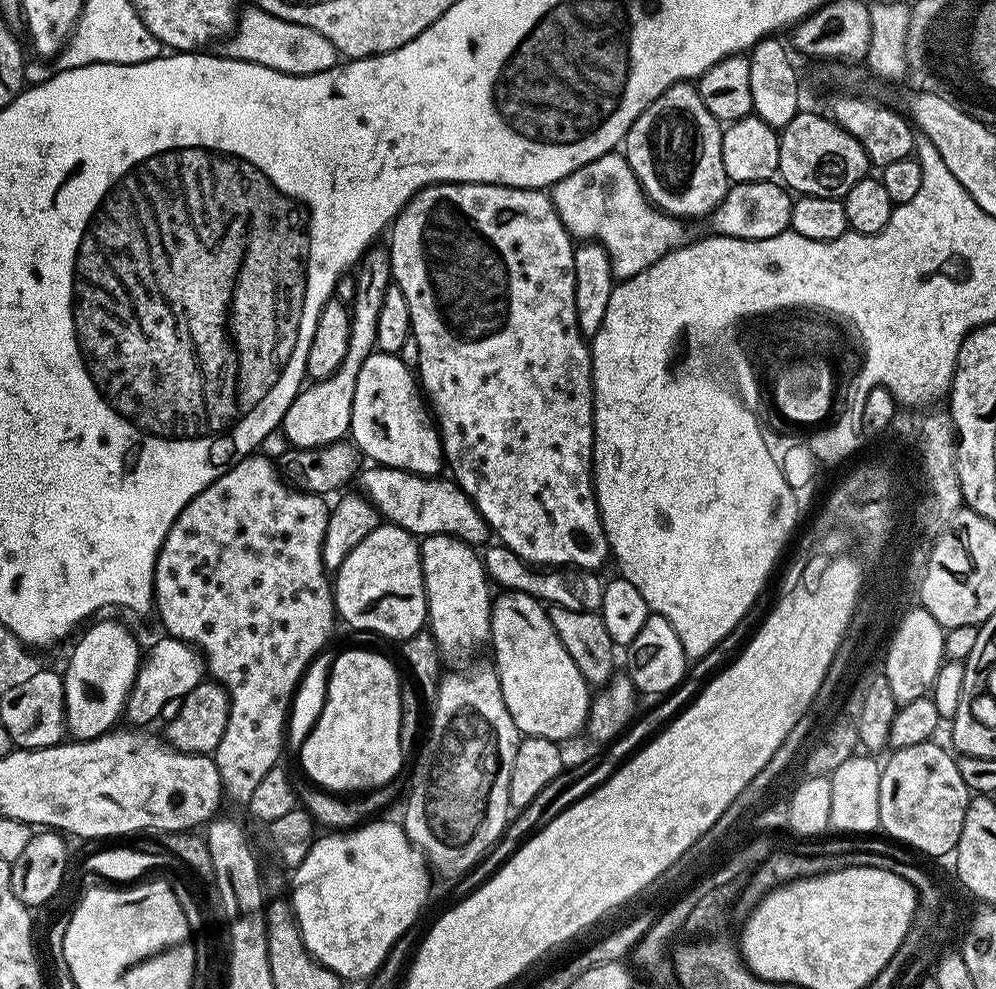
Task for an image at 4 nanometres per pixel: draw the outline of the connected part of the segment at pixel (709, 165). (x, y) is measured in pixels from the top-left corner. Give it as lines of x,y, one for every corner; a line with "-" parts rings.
681,82
670,86
661,96
654,98
642,114
630,126
622,141
622,155
634,170
642,190
648,199
667,216
711,217
712,212
723,202
730,187
726,166
722,166
722,124
706,110
699,87
692,82

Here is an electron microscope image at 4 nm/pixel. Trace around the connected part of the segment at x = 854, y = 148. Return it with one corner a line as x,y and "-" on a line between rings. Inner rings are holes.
801,110
779,133
778,176
785,188
800,196
839,200
870,172
866,150
827,115

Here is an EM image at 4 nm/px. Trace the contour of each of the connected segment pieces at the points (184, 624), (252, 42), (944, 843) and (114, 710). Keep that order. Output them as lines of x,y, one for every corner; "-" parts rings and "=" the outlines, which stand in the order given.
253,454
242,458
230,470
226,470
226,474
222,474
214,482
210,482
210,486
206,486
206,490
202,490
202,494
198,494
189,502
182,510
182,514
178,514
178,518
174,522
174,526
170,526
170,534
166,534
166,538
160,547
160,553
156,559
156,569
154,570
154,586
152,587
152,594
154,597
154,612
160,615
160,624
164,627
163,631
174,637
175,640
184,640
187,644
192,645
197,652
204,658
206,665
206,672
215,683
220,684
228,692
228,721
226,722
226,730
222,734
222,742
218,742
214,753
214,759
218,766
218,774
220,781
224,783
224,796
227,799
232,799
234,803
247,806
250,798
254,794
254,789
258,787
258,782
262,782
262,778
266,778
266,774
270,774
272,768
277,767
280,761
280,747
284,744
284,723
288,720
288,707
292,704
292,695
296,692
296,687
300,684
300,679
304,676
304,671
312,664
312,659
319,654
324,648
324,643
332,636
332,627
338,624
338,613
336,610
336,597
334,595
333,585
330,583
329,569
324,566
324,559
322,558
322,546
326,538
326,526
328,525
328,513
330,511
329,505
324,505
325,497
314,492
302,492
292,487
291,483
285,481
281,476
280,471
276,468
275,463
261,454
=
255,6
247,8
239,13
236,30
227,41
229,44
226,52
233,60
266,66
270,70
278,70
282,74
291,76
309,76
328,72
337,67
338,53
334,42
322,38
318,30
310,30
310,26
286,22
=
936,743
895,749
892,757
883,761
878,786
878,814
883,835
901,845
909,844
928,856
955,853
970,799
956,765
957,757
=
97,619
93,628
85,627
79,633
80,641
72,648
68,656
68,665
62,668
65,690
65,722
66,732
73,741
93,740
111,732
117,727
116,719
123,717
126,712
128,695
134,686
134,678
140,669
142,647
136,641
136,636
124,624
116,620

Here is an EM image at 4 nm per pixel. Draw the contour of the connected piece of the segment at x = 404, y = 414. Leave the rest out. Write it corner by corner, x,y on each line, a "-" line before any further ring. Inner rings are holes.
373,351
366,358
366,362
362,362
362,370
358,370
358,386
354,386
350,440
367,459
368,456
372,459
369,461
386,468
400,468
416,476
439,477
446,464
444,448
440,445
440,429
422,395
421,385
413,369
403,365
399,357
391,352

